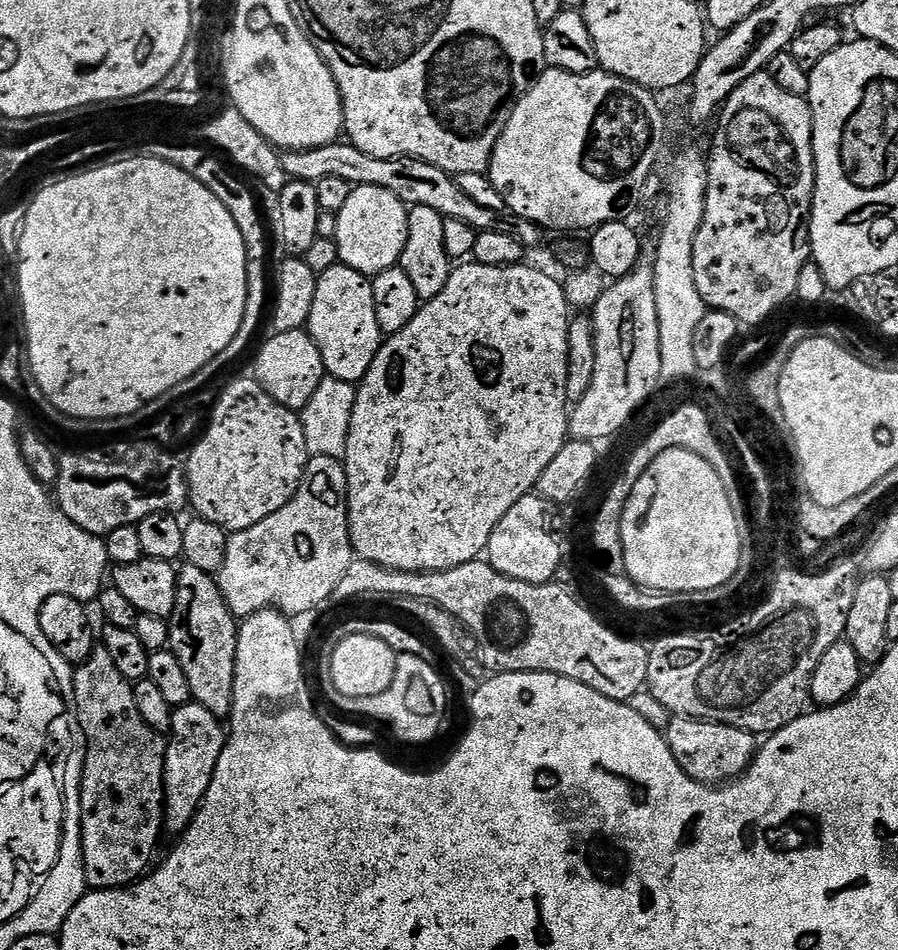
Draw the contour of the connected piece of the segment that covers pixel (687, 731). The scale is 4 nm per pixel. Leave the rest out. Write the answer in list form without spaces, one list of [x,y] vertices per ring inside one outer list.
[[[688,716],[669,719],[666,739],[678,766],[684,773],[703,784],[713,786],[742,776],[756,754],[758,740],[755,735],[741,728],[714,724],[711,720],[692,720]]]

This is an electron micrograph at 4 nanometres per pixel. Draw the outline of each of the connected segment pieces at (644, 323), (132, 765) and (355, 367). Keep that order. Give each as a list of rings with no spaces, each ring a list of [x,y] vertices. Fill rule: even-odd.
[[[641,255],[640,263],[635,270],[613,279],[605,287],[596,305],[590,309],[594,326],[594,378],[582,402],[578,402],[571,409],[568,430],[573,440],[601,442],[600,440],[610,439],[615,432],[620,432],[627,426],[628,419],[651,398],[656,383],[661,383],[662,350],[660,349],[658,306],[654,294],[656,275],[652,269],[653,263],[651,255]]]
[[[103,646],[93,647],[90,658],[73,671],[71,684],[74,686],[76,721],[80,723],[82,744],[86,749],[84,777],[80,783],[82,858],[86,866],[86,882],[92,890],[127,888],[149,871],[153,863],[152,855],[156,852],[156,842],[164,828],[166,740],[161,733],[142,722],[142,714],[138,714],[138,706],[134,703],[133,681],[118,674],[118,666],[114,666]]]
[[[342,263],[319,273],[306,331],[314,346],[318,346],[318,354],[322,354],[325,373],[342,382],[359,385],[370,370],[382,343],[378,314],[374,314],[371,279]]]

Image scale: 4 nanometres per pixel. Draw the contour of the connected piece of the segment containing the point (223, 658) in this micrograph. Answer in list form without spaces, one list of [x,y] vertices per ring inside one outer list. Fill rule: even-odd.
[[[185,563],[176,574],[174,610],[167,617],[167,622],[168,648],[182,665],[193,701],[206,706],[206,710],[210,710],[210,714],[216,717],[231,717],[238,620],[224,605],[217,577],[206,570],[198,570],[198,566]]]

